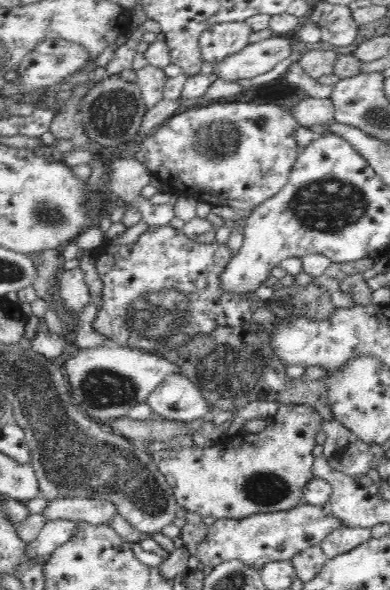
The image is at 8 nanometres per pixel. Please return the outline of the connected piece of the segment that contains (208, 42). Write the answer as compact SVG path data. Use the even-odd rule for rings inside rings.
M221 22L204 30L199 37L203 72L210 72L215 63L243 50L253 30L243 22Z

